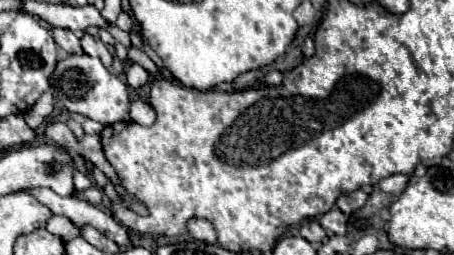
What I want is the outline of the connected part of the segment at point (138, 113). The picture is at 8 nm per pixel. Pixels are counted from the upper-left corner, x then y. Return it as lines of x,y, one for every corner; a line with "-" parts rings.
143,100
131,102
131,120
133,122
139,122
143,126
151,126
155,122
155,118
157,118
157,114
151,104
147,104

